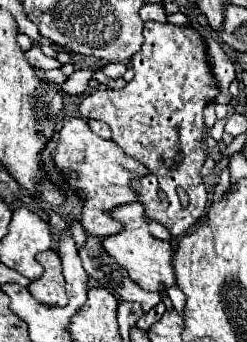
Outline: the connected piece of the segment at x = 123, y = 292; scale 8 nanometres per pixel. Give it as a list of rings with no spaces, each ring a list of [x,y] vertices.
[[[87,233],[85,245],[79,247],[79,257],[83,261],[85,271],[95,281],[95,285],[105,287],[107,291],[115,293],[119,299],[141,303],[145,313],[161,301],[159,293],[143,291],[135,281],[131,281],[127,271],[119,267],[119,263],[115,263],[107,255],[107,251],[103,251],[103,237]]]

